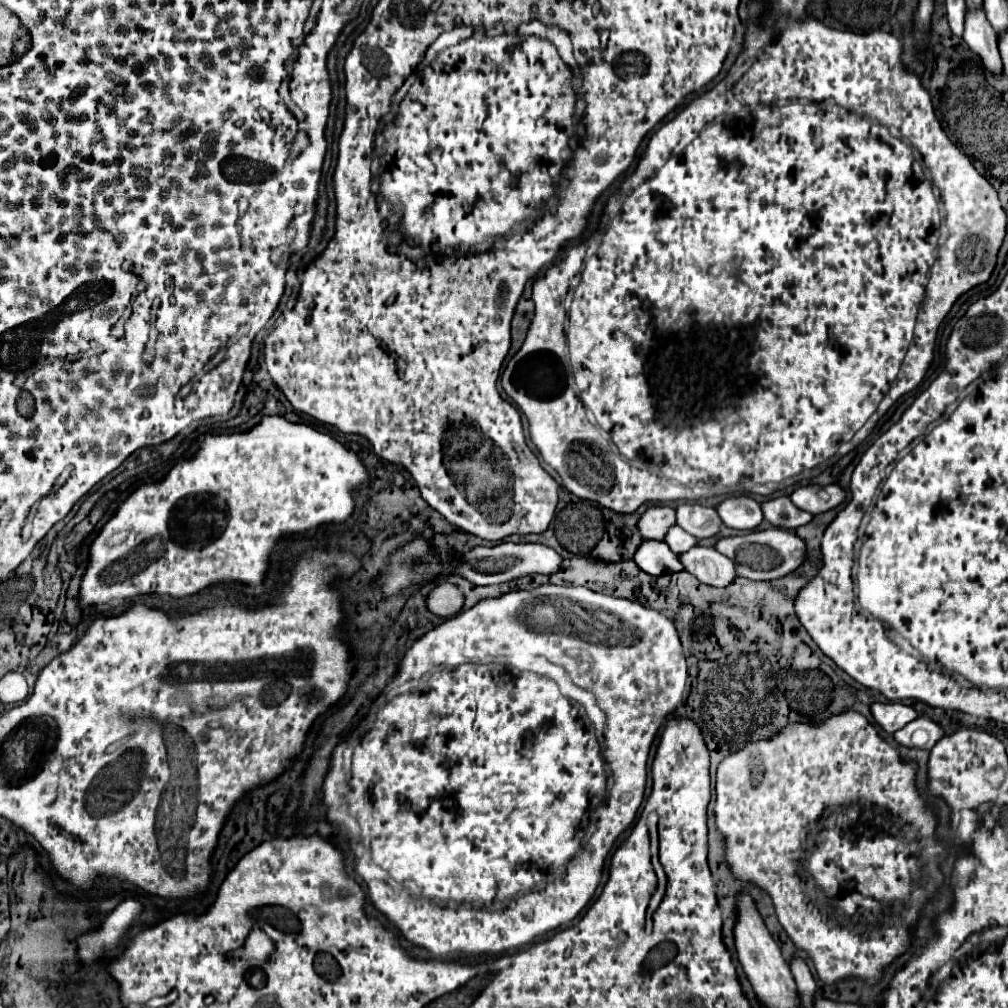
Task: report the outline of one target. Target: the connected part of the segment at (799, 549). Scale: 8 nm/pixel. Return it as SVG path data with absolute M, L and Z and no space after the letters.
M766 528L766 530L752 530L742 536L728 536L718 538L714 548L728 556L736 564L736 574L748 580L776 580L780 576L790 574L804 562L804 542L782 528Z

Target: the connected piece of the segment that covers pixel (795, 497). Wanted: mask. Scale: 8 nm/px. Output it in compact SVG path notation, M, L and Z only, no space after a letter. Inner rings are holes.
M808 484L808 486L796 488L790 494L790 500L800 510L806 510L810 514L820 514L820 512L826 512L826 510L838 506L840 502L844 502L844 496L846 496L844 490L838 488L836 484L828 484L828 486Z

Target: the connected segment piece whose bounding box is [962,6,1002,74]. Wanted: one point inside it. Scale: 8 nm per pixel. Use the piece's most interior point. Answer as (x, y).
(978, 34)

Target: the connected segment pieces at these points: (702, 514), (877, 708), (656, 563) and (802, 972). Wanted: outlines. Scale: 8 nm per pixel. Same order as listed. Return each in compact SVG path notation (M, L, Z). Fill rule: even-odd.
M678 504L676 524L698 540L714 536L722 528L722 520L718 518L716 510L702 504Z
M874 702L874 704L870 704L870 712L872 712L876 724L888 734L900 730L904 724L912 722L912 718L918 716L912 706L904 706L900 702L888 702L888 704Z
M642 540L642 544L634 552L634 562L652 576L684 570L676 560L676 554L668 548L668 544L660 540Z
M792 958L790 960L790 970L792 970L792 976L796 980L798 992L802 992L800 996L806 998L804 1004L810 1006L810 1000L816 996L816 984L814 984L814 978L812 978L806 962L802 958Z

